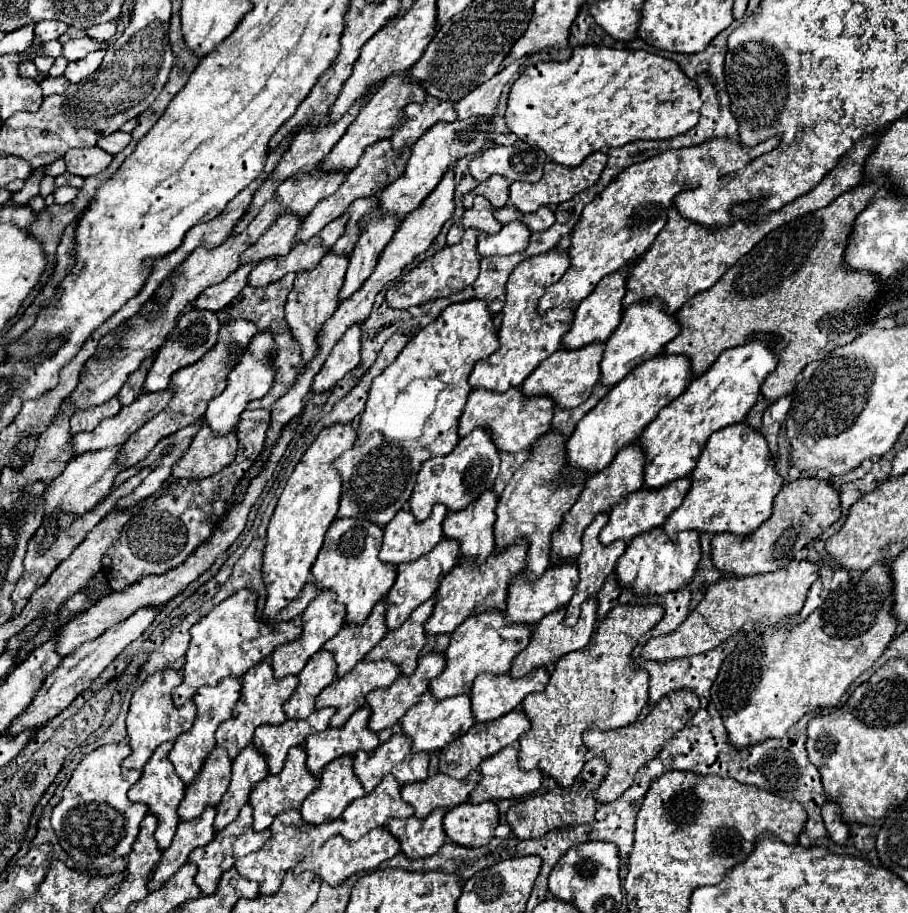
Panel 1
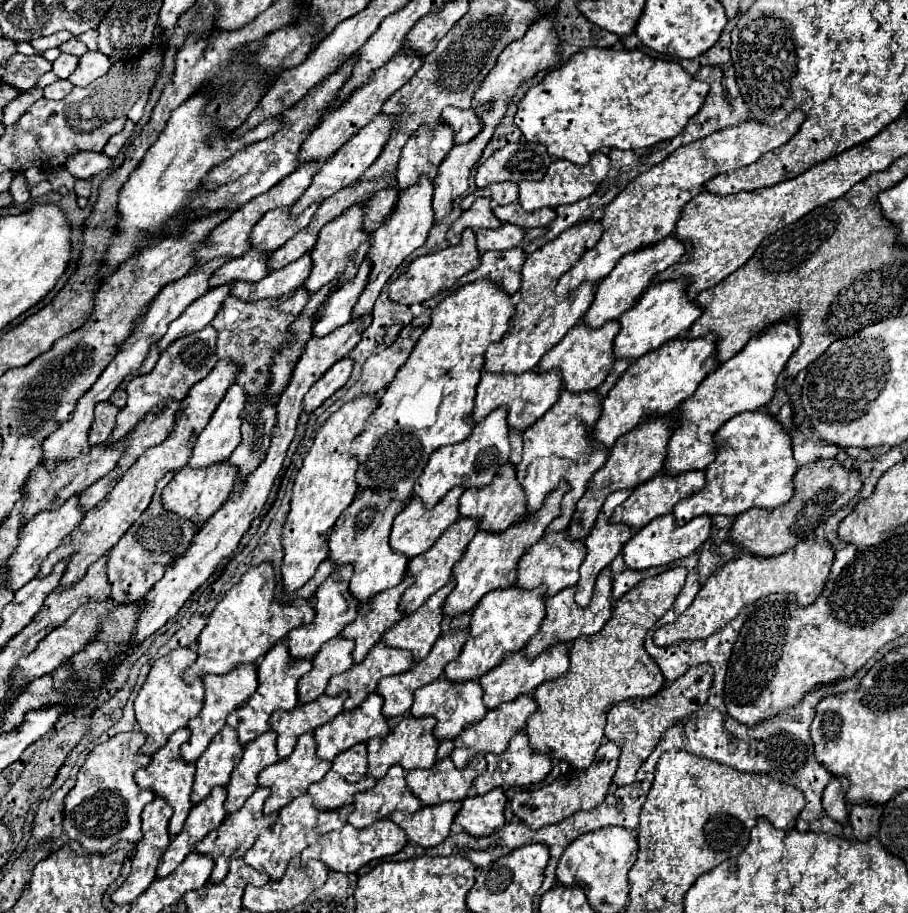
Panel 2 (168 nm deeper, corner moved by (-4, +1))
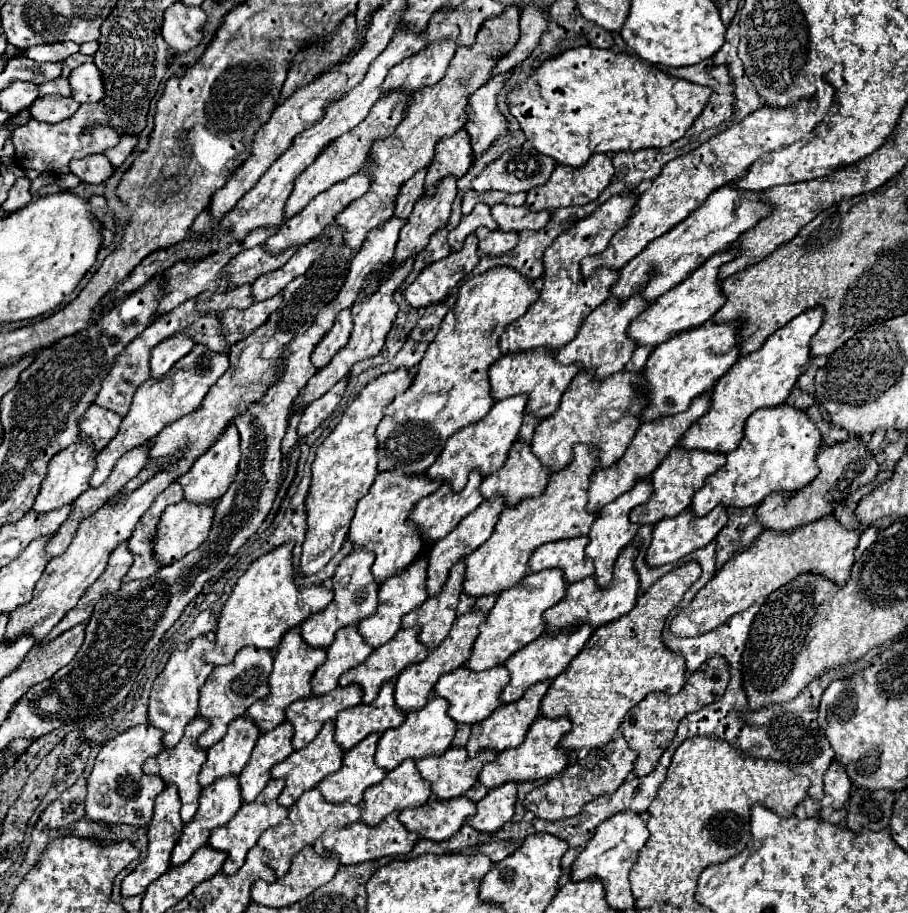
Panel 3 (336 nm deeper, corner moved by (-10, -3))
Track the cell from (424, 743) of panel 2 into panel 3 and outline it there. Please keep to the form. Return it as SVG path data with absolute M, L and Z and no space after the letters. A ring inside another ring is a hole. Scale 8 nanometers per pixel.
M430 698L428 704L418 710L418 712L410 712L404 720L402 726L394 728L394 730L386 730L382 734L382 738L378 740L378 750L376 750L376 764L390 772L394 770L400 762L412 758L412 760L420 760L424 756L442 756L448 748L450 742L456 734L456 724L454 720L450 720L448 716L448 702L444 702L442 698Z

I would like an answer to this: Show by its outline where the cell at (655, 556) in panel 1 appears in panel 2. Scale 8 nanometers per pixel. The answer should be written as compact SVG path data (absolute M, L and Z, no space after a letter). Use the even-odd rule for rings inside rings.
M672 514L658 516L656 520L652 520L652 524L646 524L628 540L628 544L624 546L624 562L632 570L664 566L664 564L674 562L676 558L684 558L684 556L698 552L700 546L708 540L708 536L710 536L710 518L708 516L698 516L696 520L690 520L684 526L678 526Z

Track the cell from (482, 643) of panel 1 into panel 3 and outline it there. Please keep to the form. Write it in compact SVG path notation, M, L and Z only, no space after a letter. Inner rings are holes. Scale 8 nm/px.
M554 570L528 574L520 582L520 586L500 592L494 608L488 612L486 620L480 624L480 634L474 642L470 660L464 664L464 668L478 672L478 670L488 670L488 668L500 666L516 650L520 650L522 646L540 638L540 634L544 632L544 620L542 620L544 610L558 604L564 598L564 592L566 592L566 582Z

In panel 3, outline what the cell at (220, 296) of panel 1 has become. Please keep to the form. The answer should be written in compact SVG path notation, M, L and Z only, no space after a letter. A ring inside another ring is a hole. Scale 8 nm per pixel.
M176 332L174 336L162 340L162 344L158 344L152 352L150 358L150 370L154 378L164 376L174 362L178 362L178 358L186 356L190 350L194 348L194 340L186 334L186 332Z

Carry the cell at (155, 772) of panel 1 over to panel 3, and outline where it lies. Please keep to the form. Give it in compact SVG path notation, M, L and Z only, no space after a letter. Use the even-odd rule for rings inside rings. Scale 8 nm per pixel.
M194 718L190 722L190 726L186 726L186 732L182 736L182 740L174 746L174 748L164 748L156 758L150 758L146 764L144 764L144 772L146 774L156 774L160 776L168 786L174 784L178 788L178 794L180 794L180 800L182 800L182 822L188 824L196 810L198 810L198 798L200 798L200 784L198 784L198 774L200 774L200 768L206 760L206 752L198 748L196 740L198 736L208 728L208 722L202 720L202 718Z

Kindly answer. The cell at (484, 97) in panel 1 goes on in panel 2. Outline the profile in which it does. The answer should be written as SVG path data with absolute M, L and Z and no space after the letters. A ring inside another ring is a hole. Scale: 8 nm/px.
M448 106L444 108L440 120L444 120L444 124L450 124L450 128L454 130L454 144L466 144L480 132L480 118L472 108L464 112Z

